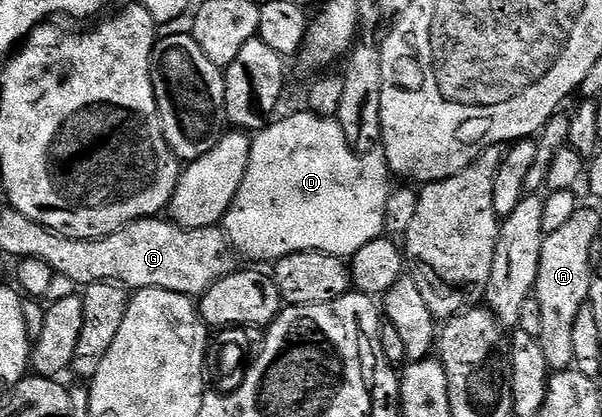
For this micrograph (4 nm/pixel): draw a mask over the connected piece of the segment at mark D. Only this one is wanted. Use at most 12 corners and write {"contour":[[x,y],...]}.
{"contour":[[313,111],[254,133],[236,253],[344,258],[384,235],[393,173]]}

